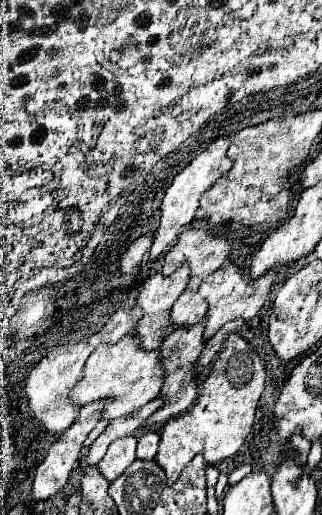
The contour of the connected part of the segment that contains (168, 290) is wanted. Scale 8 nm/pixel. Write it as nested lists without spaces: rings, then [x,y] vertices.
[[[182,264],[170,276],[156,274],[148,278],[142,288],[138,302],[144,302],[144,318],[136,326],[136,334],[140,334],[144,342],[144,350],[158,350],[168,336],[170,310],[176,298],[186,290],[190,278],[188,264]]]

